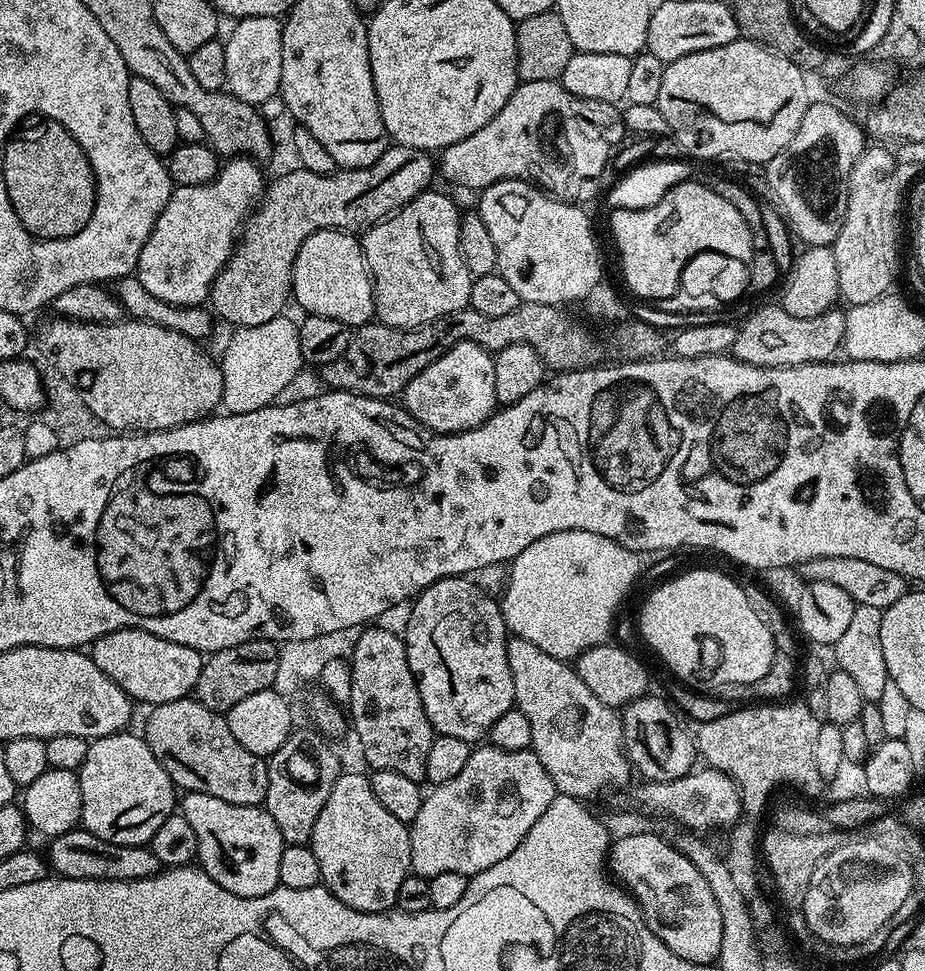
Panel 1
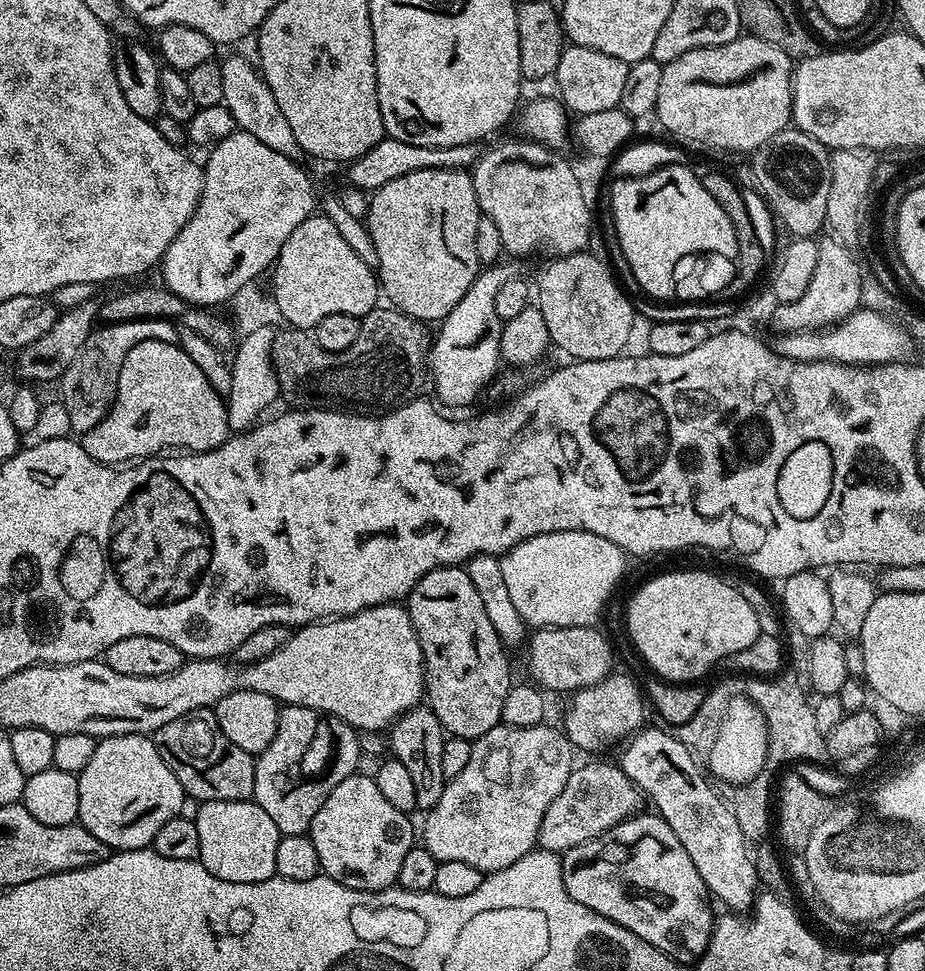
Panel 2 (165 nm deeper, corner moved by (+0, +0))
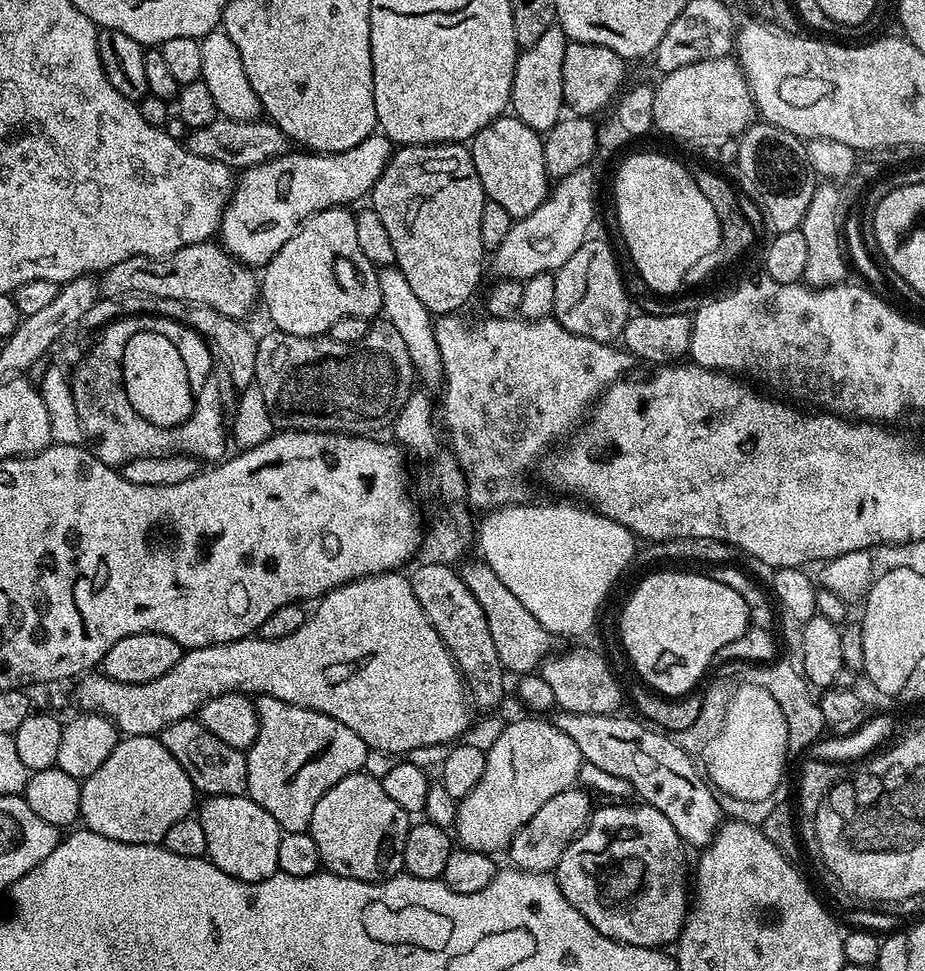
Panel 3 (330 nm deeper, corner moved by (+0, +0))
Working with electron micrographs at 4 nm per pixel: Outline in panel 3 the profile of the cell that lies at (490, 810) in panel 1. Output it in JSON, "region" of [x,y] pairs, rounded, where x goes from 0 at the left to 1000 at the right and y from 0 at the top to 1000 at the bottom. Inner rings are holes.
{"region":[[[588,739],[546,745],[538,762],[524,773],[525,793],[508,819],[493,829],[491,861],[496,872],[544,878],[549,868],[599,818],[624,806],[629,780],[613,756]]]}

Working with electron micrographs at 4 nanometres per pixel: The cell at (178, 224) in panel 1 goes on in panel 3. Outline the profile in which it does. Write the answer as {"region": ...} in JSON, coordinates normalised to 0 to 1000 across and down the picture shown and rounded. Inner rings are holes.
{"region":[[[403,138],[373,157],[347,159],[336,154],[312,154],[305,161],[297,161],[295,165],[263,174],[254,186],[246,213],[238,223],[237,250],[248,264],[265,274],[289,272],[296,266],[296,262],[301,262],[301,257],[305,257],[305,253],[309,253],[309,249],[314,249],[321,235],[339,220],[358,214],[381,212],[384,206],[389,206],[392,202],[395,205],[409,187],[425,156],[426,149],[418,140]]]}

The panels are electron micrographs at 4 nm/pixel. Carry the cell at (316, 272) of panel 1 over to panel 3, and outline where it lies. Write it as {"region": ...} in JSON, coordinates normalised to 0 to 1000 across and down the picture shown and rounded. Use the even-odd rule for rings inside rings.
{"region":[[[375,213],[339,220],[283,276],[279,301],[290,316],[293,337],[319,346],[358,343],[361,332],[375,325],[402,327],[412,320],[411,281],[387,253],[385,223]]]}

